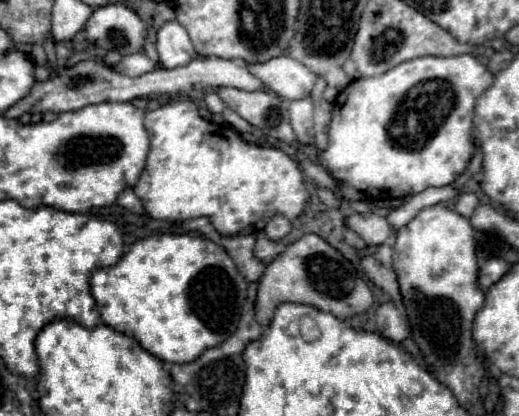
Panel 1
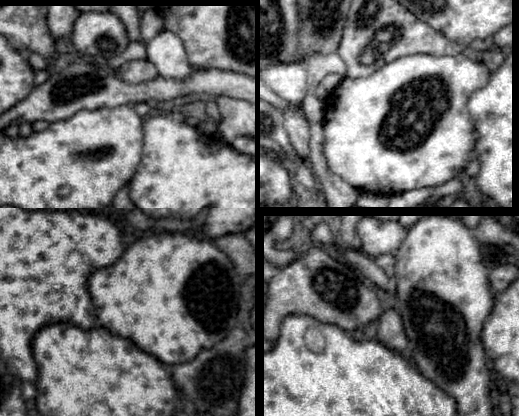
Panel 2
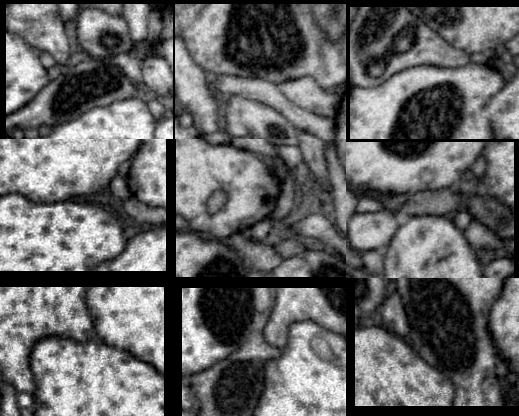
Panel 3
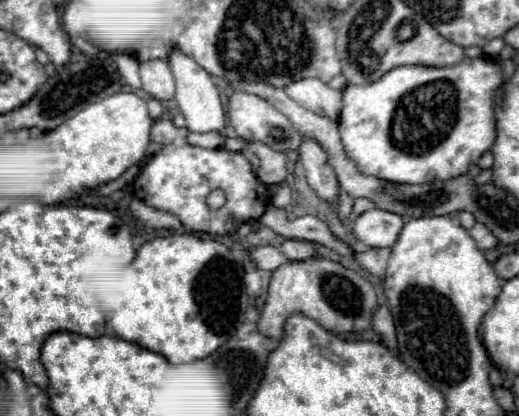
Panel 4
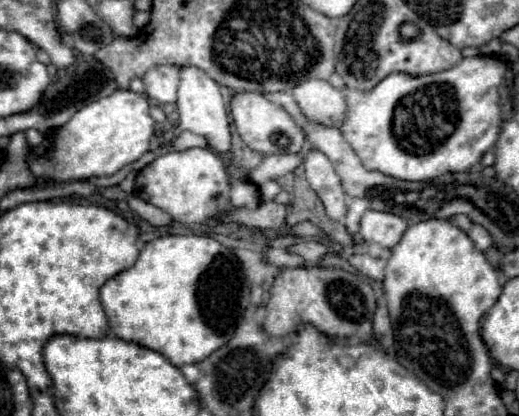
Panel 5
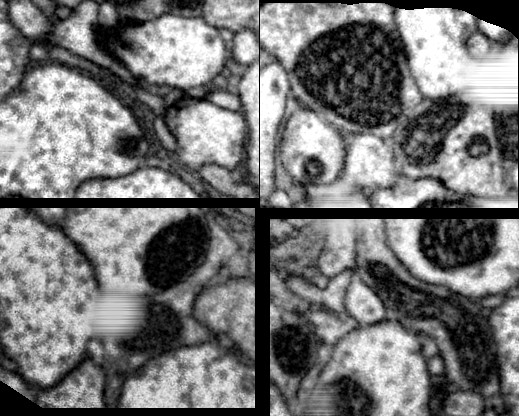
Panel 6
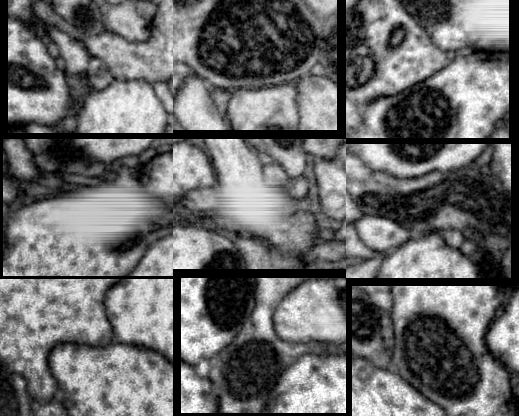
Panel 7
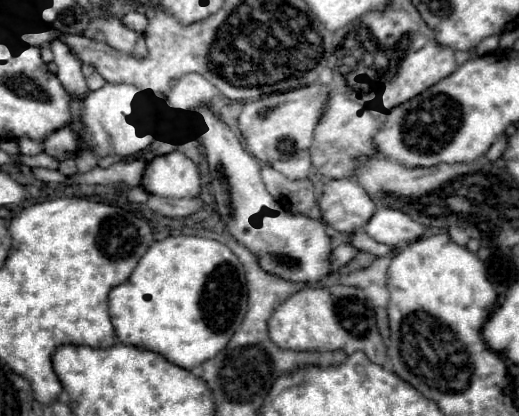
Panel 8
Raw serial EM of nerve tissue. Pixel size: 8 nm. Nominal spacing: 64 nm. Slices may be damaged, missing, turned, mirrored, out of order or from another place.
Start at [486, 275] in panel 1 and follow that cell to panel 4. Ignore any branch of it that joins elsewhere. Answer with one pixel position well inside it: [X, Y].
[509, 267]

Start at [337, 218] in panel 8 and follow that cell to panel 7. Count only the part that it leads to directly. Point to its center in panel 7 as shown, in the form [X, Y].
[341, 195]

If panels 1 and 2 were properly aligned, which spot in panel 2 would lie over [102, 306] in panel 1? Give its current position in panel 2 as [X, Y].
[97, 306]

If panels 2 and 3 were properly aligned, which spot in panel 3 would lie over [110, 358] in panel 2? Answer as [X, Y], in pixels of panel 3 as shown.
[106, 367]

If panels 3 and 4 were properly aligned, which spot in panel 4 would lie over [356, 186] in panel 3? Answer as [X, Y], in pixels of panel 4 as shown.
[361, 183]

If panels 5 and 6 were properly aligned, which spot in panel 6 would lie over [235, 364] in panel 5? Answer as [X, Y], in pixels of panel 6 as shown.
[148, 317]

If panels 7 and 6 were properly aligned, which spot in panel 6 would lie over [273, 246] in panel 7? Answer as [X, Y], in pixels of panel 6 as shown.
[240, 247]

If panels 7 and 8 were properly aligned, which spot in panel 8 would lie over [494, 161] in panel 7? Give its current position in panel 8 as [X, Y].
[503, 156]

